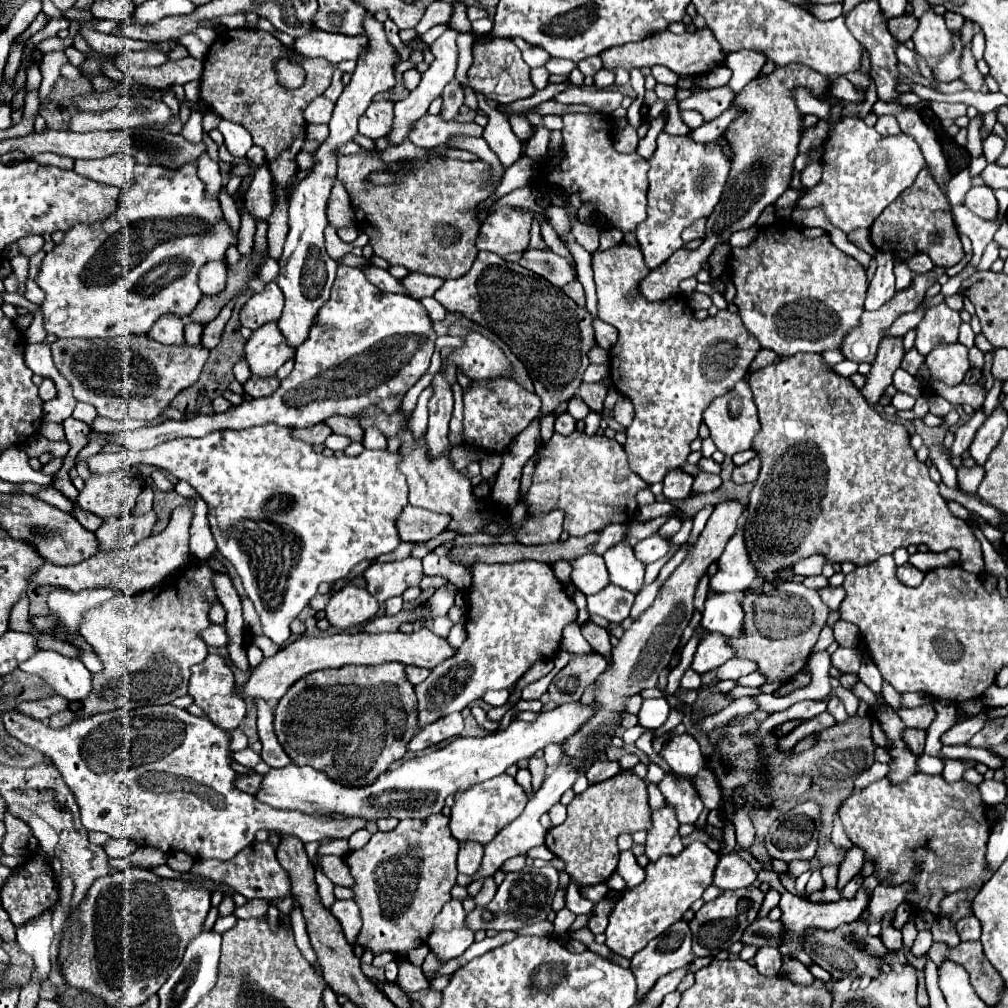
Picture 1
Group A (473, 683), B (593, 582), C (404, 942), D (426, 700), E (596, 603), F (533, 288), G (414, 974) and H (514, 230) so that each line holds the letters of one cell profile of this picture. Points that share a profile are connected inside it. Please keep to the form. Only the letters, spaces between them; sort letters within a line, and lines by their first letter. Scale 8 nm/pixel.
A D
B
C
E
F
G
H

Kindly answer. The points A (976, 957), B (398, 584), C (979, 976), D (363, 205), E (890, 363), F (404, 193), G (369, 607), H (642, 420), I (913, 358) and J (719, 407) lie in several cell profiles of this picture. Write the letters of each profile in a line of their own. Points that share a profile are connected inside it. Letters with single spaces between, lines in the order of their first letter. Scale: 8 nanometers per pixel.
A C
B
D F
E
G
H
I
J

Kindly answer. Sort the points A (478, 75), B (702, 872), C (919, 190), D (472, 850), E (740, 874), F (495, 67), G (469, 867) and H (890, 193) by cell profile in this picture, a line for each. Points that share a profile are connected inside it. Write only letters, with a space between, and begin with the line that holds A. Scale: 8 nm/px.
A F
B
C
D G
E
H

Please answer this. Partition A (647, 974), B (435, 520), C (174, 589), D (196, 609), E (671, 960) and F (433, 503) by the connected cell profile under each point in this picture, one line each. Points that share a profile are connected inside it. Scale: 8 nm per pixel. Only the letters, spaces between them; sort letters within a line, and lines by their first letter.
A E
B
C D
F

